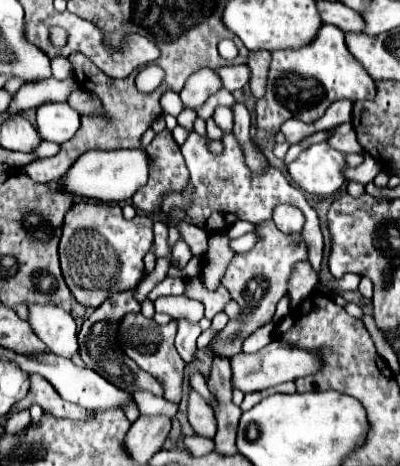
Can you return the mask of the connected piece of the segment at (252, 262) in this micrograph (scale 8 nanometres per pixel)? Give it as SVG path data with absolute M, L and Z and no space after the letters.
M270 219L266 223L258 223L254 233L258 235L256 245L246 253L234 255L222 279L222 285L230 291L230 297L242 307L242 313L236 319L230 319L228 325L220 333L216 333L214 341L206 347L206 353L210 357L232 359L234 355L238 355L242 351L244 339L250 337L258 327L272 321L276 303L286 295L286 281L292 273L294 263L308 259L308 247L304 245L302 235L284 235Z

